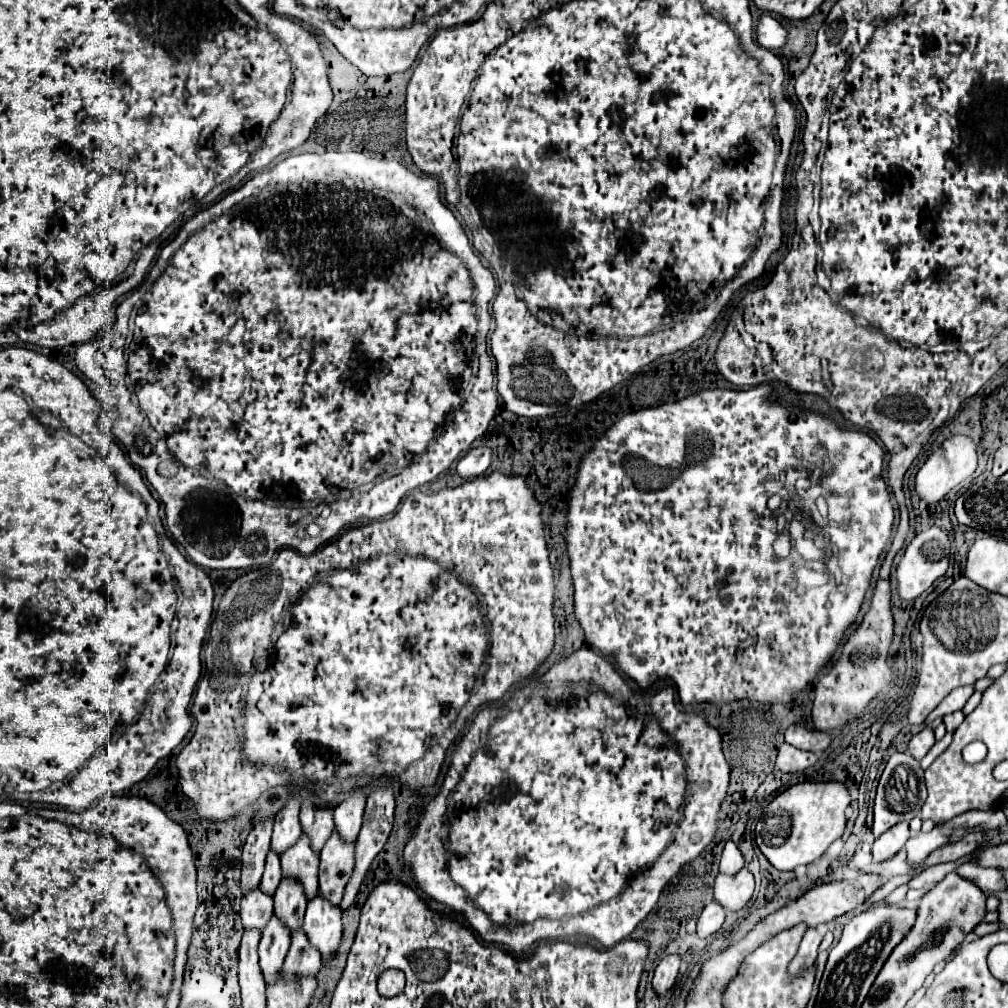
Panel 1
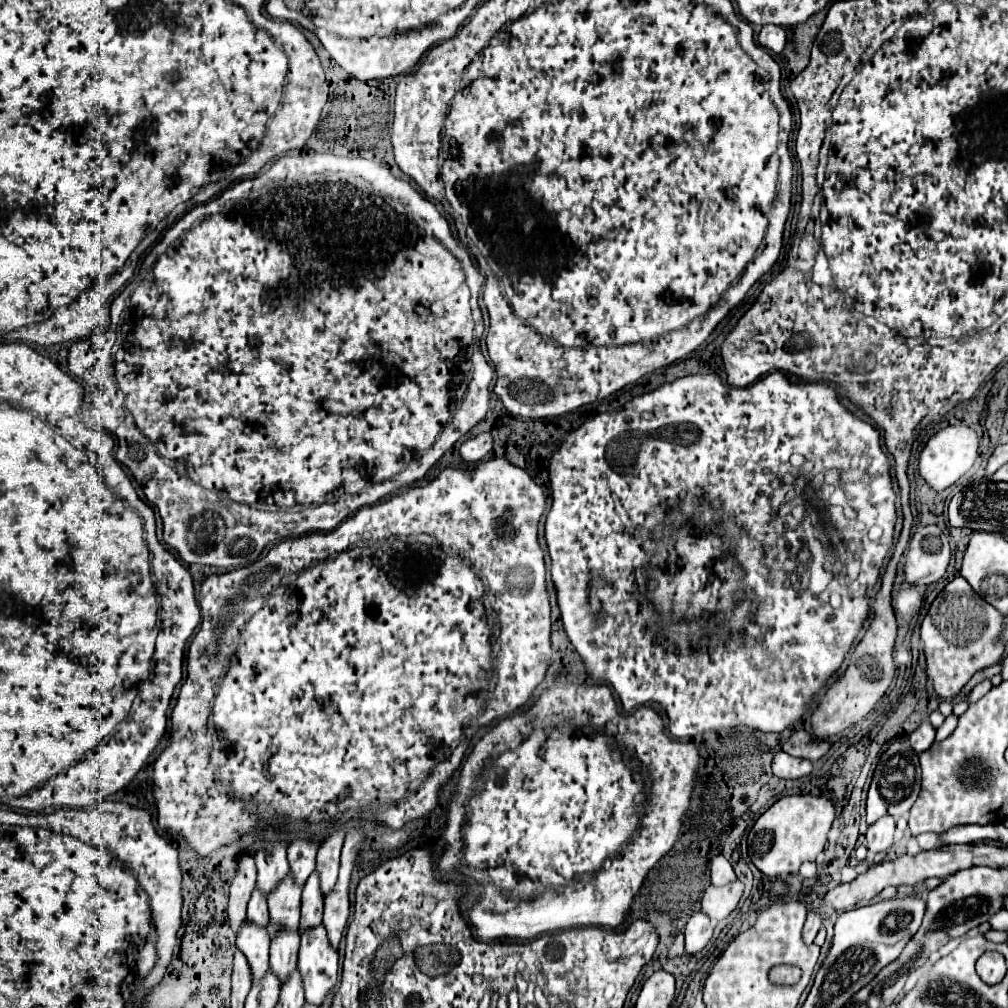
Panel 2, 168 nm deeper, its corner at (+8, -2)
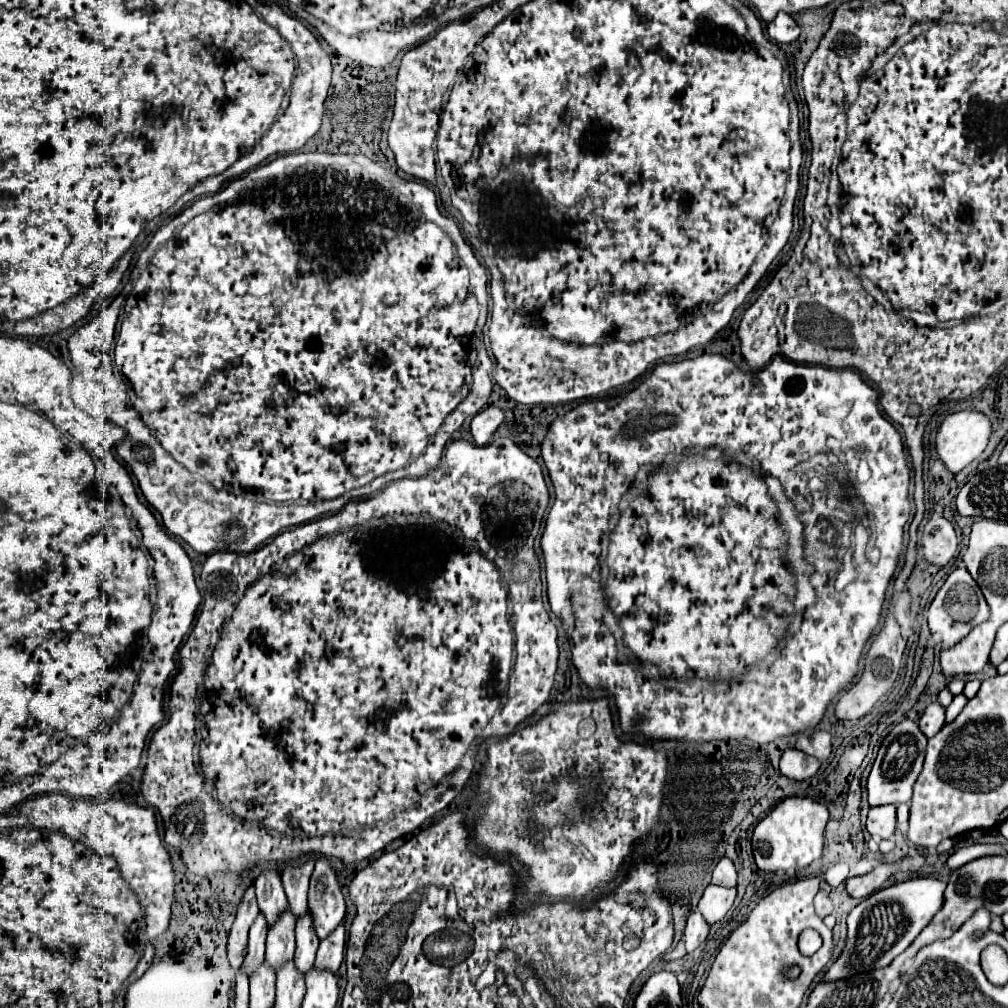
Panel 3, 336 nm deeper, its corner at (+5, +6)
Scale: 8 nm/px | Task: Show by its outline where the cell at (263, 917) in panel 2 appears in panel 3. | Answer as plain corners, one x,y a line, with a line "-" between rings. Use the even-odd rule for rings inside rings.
259,913
259,917
253,923
253,927
249,929
249,949
247,949
247,957
243,961
243,971
247,975
265,957
265,935
267,935
267,921
265,921
263,913

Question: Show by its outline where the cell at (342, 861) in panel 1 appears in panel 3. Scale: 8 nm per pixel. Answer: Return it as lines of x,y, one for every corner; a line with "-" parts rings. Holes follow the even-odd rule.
305,911
301,919
297,919
297,949
295,949
295,965
301,973
307,973
315,961
319,937
315,937
311,911

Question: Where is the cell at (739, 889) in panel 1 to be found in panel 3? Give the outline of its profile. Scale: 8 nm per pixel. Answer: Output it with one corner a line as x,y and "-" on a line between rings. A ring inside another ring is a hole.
709,885
705,889
701,901
699,901
699,911
703,913
703,917
709,923
717,923
731,909
731,905
735,901
735,895
737,895
735,887
727,889
727,887
721,887
721,885

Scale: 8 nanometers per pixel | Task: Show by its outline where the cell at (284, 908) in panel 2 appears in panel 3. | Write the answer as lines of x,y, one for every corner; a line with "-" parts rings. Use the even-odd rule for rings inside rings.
287,907
279,915
279,921
275,921
275,925
269,927
265,959
273,969
281,967
289,959
293,959
293,953
295,953
295,921
297,921
297,917

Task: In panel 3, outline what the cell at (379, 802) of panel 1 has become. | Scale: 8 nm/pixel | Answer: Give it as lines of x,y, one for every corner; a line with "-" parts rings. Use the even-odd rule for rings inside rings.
341,923
327,939
319,943
315,965
319,965
321,969
337,971
343,961
343,955
345,955
345,923

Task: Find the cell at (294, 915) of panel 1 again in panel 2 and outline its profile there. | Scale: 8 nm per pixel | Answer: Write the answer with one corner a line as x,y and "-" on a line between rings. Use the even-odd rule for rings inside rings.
280,931
270,945
270,969
284,983
298,965
300,935
296,931

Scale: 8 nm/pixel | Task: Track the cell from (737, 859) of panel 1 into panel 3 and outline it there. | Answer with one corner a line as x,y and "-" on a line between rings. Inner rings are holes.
725,855
717,867
713,869
713,879
711,883
715,885
723,885
723,887
735,887
737,885
737,869
733,865
733,861

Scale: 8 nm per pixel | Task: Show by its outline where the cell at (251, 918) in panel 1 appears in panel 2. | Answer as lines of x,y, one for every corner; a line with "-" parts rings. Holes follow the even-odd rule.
248,921
236,937
236,947
246,955
254,983
260,981
268,971
268,945
270,939
266,929
256,929
256,925
248,925

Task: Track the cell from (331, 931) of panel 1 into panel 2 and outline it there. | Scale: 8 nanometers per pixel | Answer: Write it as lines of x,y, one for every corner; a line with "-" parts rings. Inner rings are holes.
322,925
302,933
298,971
302,975
306,1003
320,1007
338,981
338,953
332,949

